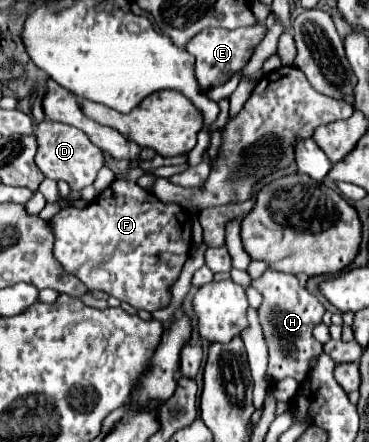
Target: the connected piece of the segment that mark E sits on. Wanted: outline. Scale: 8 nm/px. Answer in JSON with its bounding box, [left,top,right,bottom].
[185,25,265,91]

